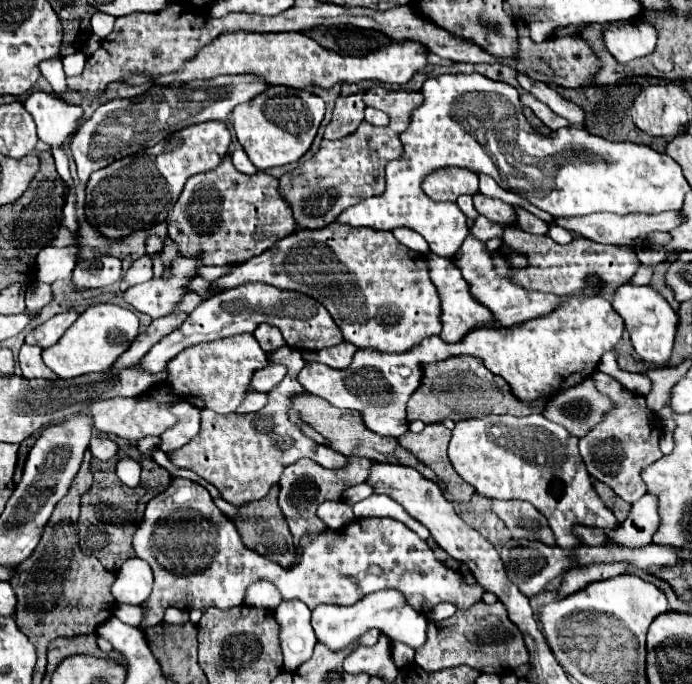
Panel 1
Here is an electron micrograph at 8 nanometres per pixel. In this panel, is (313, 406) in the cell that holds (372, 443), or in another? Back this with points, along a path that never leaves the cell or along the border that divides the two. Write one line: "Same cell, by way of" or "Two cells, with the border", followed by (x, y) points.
Same cell, by way of (341, 424)

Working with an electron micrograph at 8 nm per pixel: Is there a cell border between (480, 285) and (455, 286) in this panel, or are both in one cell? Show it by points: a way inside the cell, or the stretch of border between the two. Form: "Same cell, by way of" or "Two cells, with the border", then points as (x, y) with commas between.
Two cells, with the border (453, 260), (453, 263), (463, 274), (464, 280), (467, 281), (468, 288), (471, 288), (472, 296), (480, 304), (485, 305), (485, 307), (492, 311)

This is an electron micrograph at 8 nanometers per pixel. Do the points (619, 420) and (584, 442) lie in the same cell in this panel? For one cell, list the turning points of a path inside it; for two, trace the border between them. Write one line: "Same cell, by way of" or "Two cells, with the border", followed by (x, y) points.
Same cell, by way of (601, 435)

